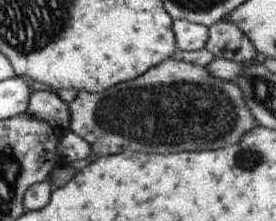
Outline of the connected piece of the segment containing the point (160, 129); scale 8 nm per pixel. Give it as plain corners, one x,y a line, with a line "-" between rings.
173,57
149,68
135,79
118,83
103,92
77,91
67,107
70,132
82,138
97,157
120,154
122,151
168,154
172,150
216,150
224,144
236,144
240,136
254,126
253,116
244,104
237,83
214,78
206,67
178,62

